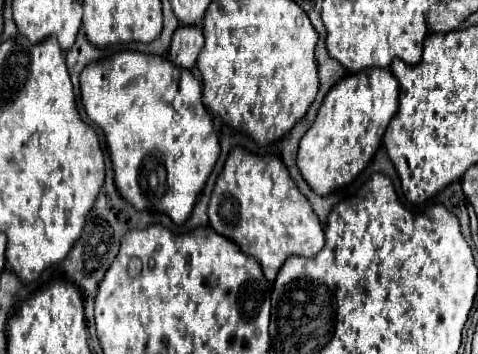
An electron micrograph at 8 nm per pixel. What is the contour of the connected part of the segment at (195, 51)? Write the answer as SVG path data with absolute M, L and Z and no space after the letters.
M182 24L180 30L176 30L176 34L172 36L172 46L170 46L168 58L176 66L192 70L202 46L204 46L202 28L192 26L192 24Z

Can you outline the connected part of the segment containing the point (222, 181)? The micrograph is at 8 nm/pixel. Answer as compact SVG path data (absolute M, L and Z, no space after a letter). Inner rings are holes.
M236 146L220 172L210 204L210 226L236 242L244 254L262 264L268 282L274 282L280 266L292 254L316 256L324 246L324 230L310 202L290 178L282 160L274 154L258 156Z

